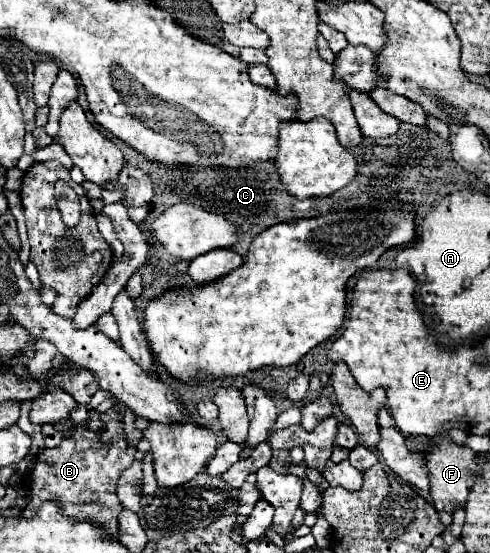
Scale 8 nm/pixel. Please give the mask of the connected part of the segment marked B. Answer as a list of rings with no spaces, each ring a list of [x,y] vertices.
[[[109,409],[107,413],[101,413],[105,427],[101,433],[93,433],[87,431],[85,425],[75,425],[75,433],[61,441],[55,449],[41,449],[37,455],[37,465],[33,469],[33,473],[27,477],[27,487],[31,489],[31,503],[22,509],[21,515],[25,518],[31,518],[36,515],[41,504],[48,500],[57,501],[61,505],[61,509],[75,519],[95,519],[97,523],[101,523],[107,531],[117,533],[119,525],[117,525],[117,515],[123,509],[121,501],[117,499],[117,479],[121,477],[124,471],[127,471],[133,461],[135,461],[135,447],[131,447],[125,437],[123,437],[123,427],[121,427],[121,413]]]

